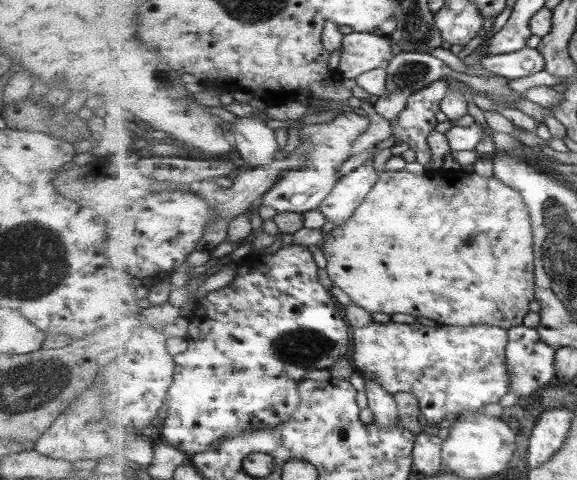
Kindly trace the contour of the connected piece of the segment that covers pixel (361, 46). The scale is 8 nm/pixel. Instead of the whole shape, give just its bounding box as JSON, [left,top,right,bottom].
[339,32,395,79]

